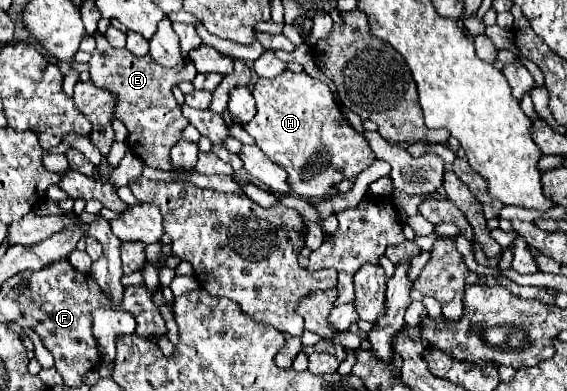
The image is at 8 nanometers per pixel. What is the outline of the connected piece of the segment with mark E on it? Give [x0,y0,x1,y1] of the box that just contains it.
[90,24,202,170]

